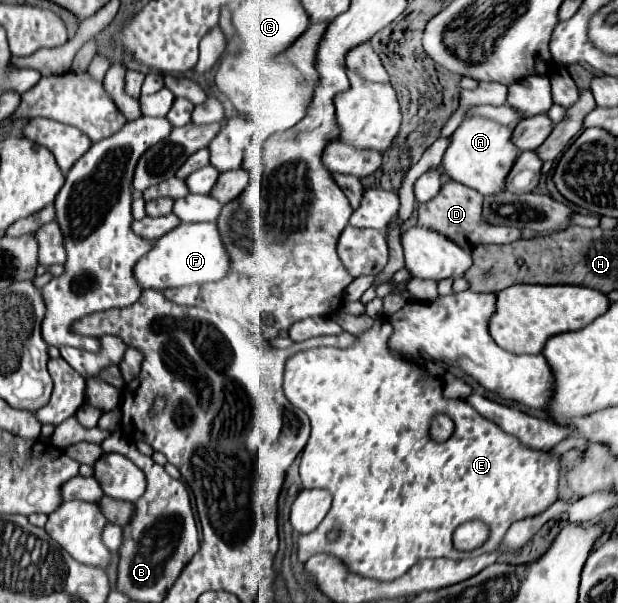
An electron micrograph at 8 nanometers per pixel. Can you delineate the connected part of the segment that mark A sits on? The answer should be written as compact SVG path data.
M467 115L449 137L449 147L441 163L445 175L457 179L459 183L467 183L467 187L481 191L483 197L501 193L505 189L505 177L513 167L513 159L517 159L519 155L517 147L509 143L509 135L511 127L507 125L499 125L487 117Z

